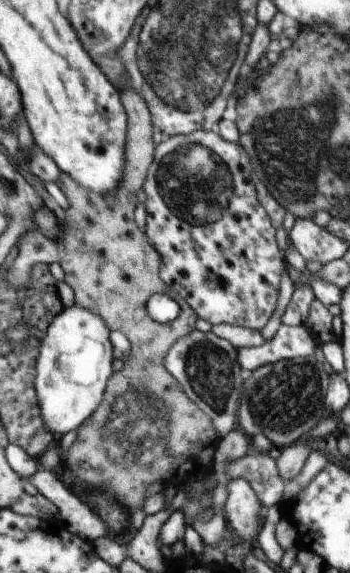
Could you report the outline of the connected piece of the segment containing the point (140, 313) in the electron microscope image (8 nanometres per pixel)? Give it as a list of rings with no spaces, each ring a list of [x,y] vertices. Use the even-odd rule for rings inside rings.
[[[118,54],[103,56],[99,60],[95,58],[95,60],[97,64],[105,66],[108,78],[121,90],[122,100],[128,112],[127,168],[120,186],[116,188],[116,191],[110,192],[108,197],[91,191],[89,187],[84,187],[69,173],[61,173],[59,187],[66,195],[69,206],[62,214],[65,218],[63,222],[66,222],[66,228],[63,234],[65,252],[60,265],[65,274],[65,280],[75,291],[76,304],[103,316],[113,330],[123,331],[130,338],[132,355],[125,362],[126,369],[122,370],[123,380],[129,380],[129,388],[133,382],[139,386],[135,386],[137,394],[129,392],[121,398],[115,396],[114,392],[111,392],[111,396],[107,396],[107,392],[109,392],[109,387],[107,387],[100,407],[79,428],[77,438],[68,450],[67,466],[75,472],[76,478],[79,480],[79,486],[75,486],[76,489],[107,488],[107,492],[115,495],[131,512],[138,509],[143,510],[145,501],[149,500],[149,492],[153,492],[153,484],[184,485],[187,497],[183,510],[186,512],[186,521],[192,524],[194,519],[209,518],[209,507],[201,505],[198,500],[204,493],[204,484],[207,478],[211,476],[213,468],[217,468],[217,449],[220,447],[222,438],[210,416],[187,396],[181,383],[166,367],[166,358],[172,346],[179,339],[195,332],[199,316],[187,301],[168,284],[165,284],[160,275],[163,267],[162,256],[153,246],[146,229],[139,228],[139,223],[135,220],[137,194],[141,188],[144,188],[148,179],[149,169],[156,159],[156,146],[158,145],[153,140],[156,126],[152,119],[148,100],[145,100],[132,87],[129,79],[126,79],[128,70]],[[156,294],[166,294],[179,304],[181,312],[175,320],[163,324],[149,314],[147,303]],[[141,386],[145,386],[159,398],[155,400],[155,398],[141,396]]]

